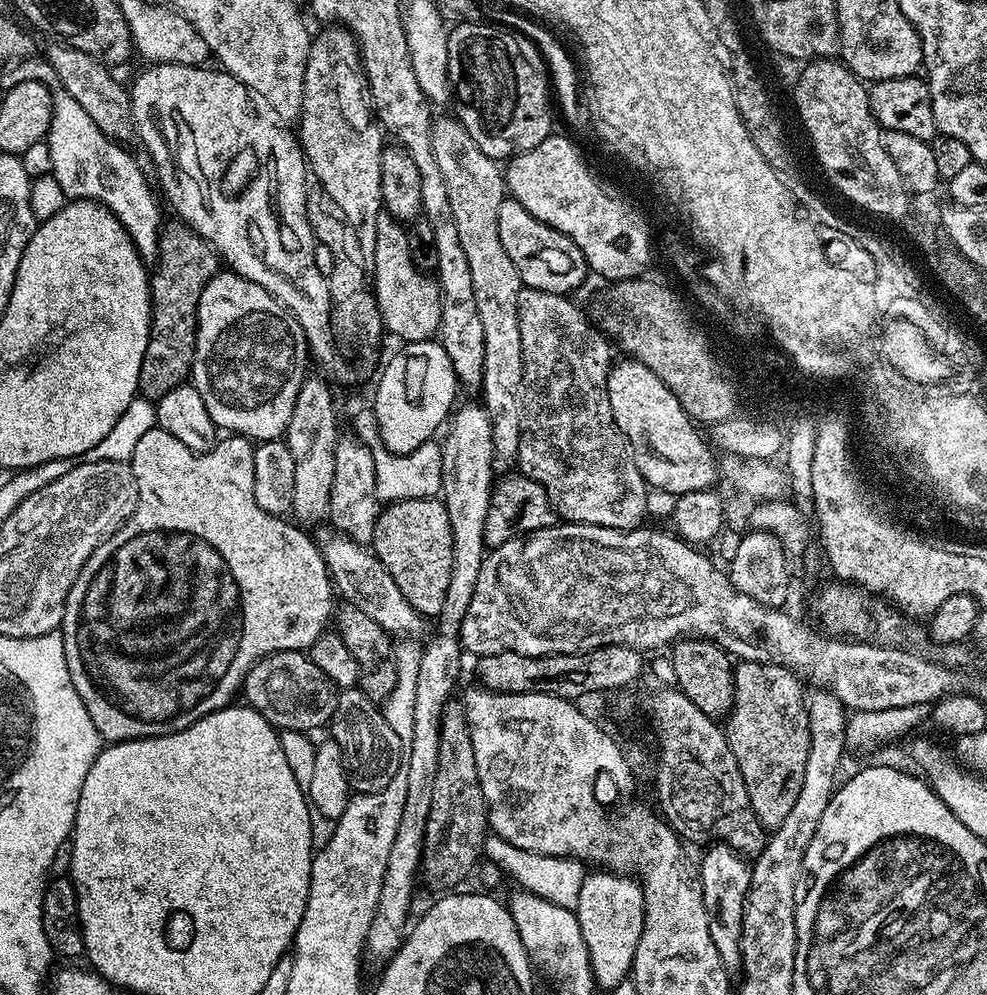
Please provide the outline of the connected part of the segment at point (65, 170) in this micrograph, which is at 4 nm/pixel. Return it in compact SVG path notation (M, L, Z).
M57 89L52 96L51 124L48 127L46 143L51 158L51 173L56 178L60 188L67 199L92 200L90 186L92 180L102 180L106 176L120 174L120 168L130 168L140 178L140 188L149 190L151 188L149 179L141 172L135 155L126 152L118 146L117 141L102 134L98 126L91 121L90 114L82 109L81 103L77 102L64 89Z

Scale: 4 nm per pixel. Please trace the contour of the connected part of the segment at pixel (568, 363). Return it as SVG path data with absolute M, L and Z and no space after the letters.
M521 287L518 294L518 322L522 334L522 354L524 355L524 413L522 414L522 426L518 438L518 454L515 463L520 464L519 471L529 476L534 482L538 482L546 490L546 494L552 499L552 507L565 521L577 524L597 524L603 528L638 528L645 523L644 515L648 512L649 484L644 481L644 475L636 465L637 457L630 447L624 435L618 430L614 422L614 414L610 410L610 394L608 393L608 369L614 363L614 355L608 349L610 340L599 327L596 328L584 317L584 312L567 295L546 290L534 290L533 288Z

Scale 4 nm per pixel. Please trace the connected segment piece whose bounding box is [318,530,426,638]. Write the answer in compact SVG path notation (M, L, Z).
M327 530L321 536L318 536L320 553L324 556L324 561L328 567L328 574L332 581L332 587L337 593L340 592L343 603L358 606L358 610L363 610L382 630L396 638L408 638L413 634L420 634L426 624L425 617L416 611L414 606L398 590L398 582L382 566L382 562L376 557L376 553L369 547L356 544L348 536L335 530Z

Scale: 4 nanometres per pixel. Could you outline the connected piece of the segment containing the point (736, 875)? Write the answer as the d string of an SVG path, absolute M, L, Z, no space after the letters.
M716 842L713 845L713 848L698 860L702 902L706 906L706 926L710 926L710 939L718 950L718 958L725 968L736 970L740 967L742 914L746 906L746 894L750 890L752 869L749 861L727 844Z

